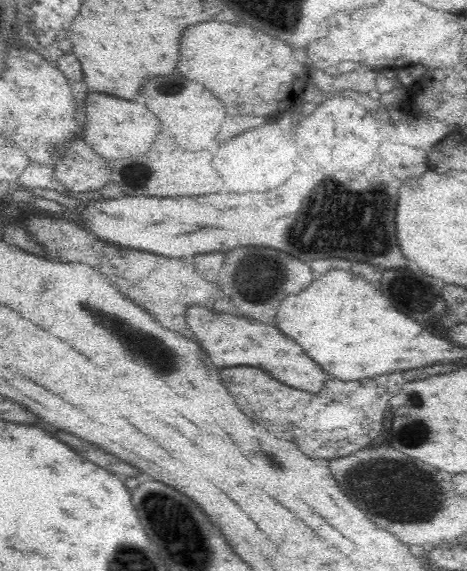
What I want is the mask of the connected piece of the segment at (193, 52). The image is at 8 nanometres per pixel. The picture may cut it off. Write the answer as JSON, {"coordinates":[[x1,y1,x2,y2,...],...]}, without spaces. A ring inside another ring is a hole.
{"coordinates":[[200,22,190,28,186,28,180,44,180,60,178,60,178,70,182,76,188,80,202,82,216,98,220,98,228,114,238,116,238,114,272,114,280,110,281,114,285,107,299,99,304,92,304,76,306,62,301,55,295,53,291,46,286,46,285,42,276,40,264,32,254,30,252,26,234,26,234,24,224,24,224,22]]}

